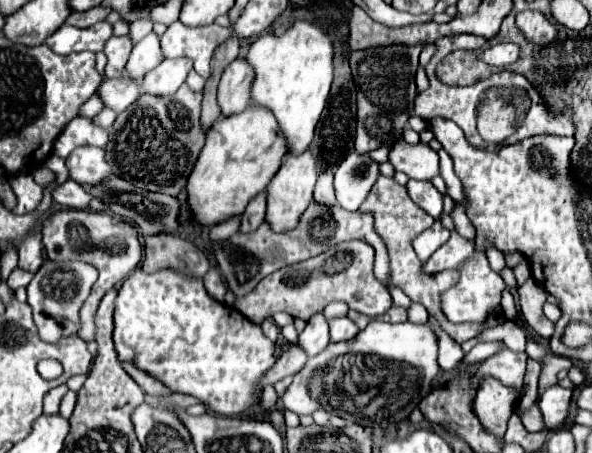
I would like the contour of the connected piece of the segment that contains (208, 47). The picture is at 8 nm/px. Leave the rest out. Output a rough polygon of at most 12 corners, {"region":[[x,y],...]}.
{"region":[[175,20],[161,36],[165,58],[193,58],[209,78],[213,50],[233,30]]}

